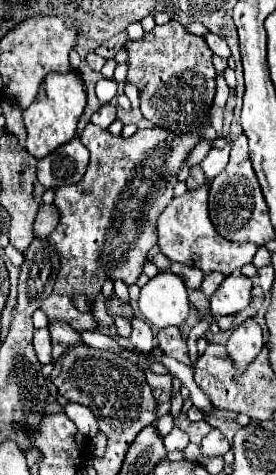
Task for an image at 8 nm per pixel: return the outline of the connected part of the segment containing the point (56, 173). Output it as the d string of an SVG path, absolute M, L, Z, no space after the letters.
M75 137L37 161L37 177L45 189L57 185L73 185L73 181L79 181L81 173L85 173L87 163L89 151Z

